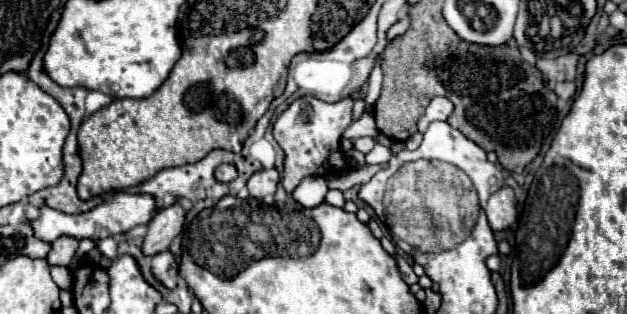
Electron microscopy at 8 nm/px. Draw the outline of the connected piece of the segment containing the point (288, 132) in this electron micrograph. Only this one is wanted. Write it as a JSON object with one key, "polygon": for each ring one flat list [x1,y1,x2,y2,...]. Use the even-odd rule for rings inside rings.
{"polygon":[[301,97,289,105,285,113,279,115,277,123,273,125,273,137,279,147,285,151,285,175,283,187,287,195,301,183,301,179,309,175,327,175,331,171,343,171,347,167,343,153,339,151,339,139,343,131,351,125,351,109,353,99,343,99,339,103,323,103,313,97],[303,105,311,107,311,113,303,113]]}

